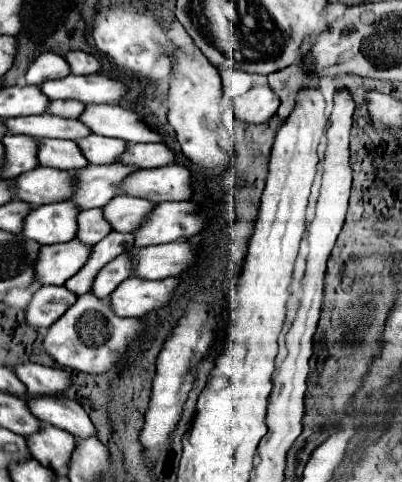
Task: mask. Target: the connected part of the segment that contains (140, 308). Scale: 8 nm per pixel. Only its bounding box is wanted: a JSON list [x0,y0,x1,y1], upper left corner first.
[109,277,177,317]

